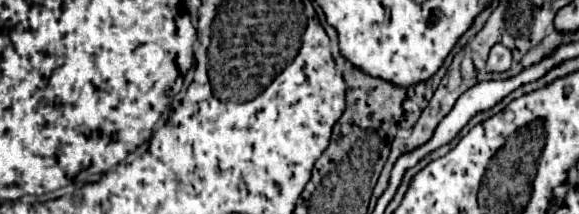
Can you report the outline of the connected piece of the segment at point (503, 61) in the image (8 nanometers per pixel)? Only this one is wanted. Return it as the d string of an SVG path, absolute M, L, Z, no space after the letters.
M495 44L487 58L487 72L505 72L511 66L511 50L503 44Z

